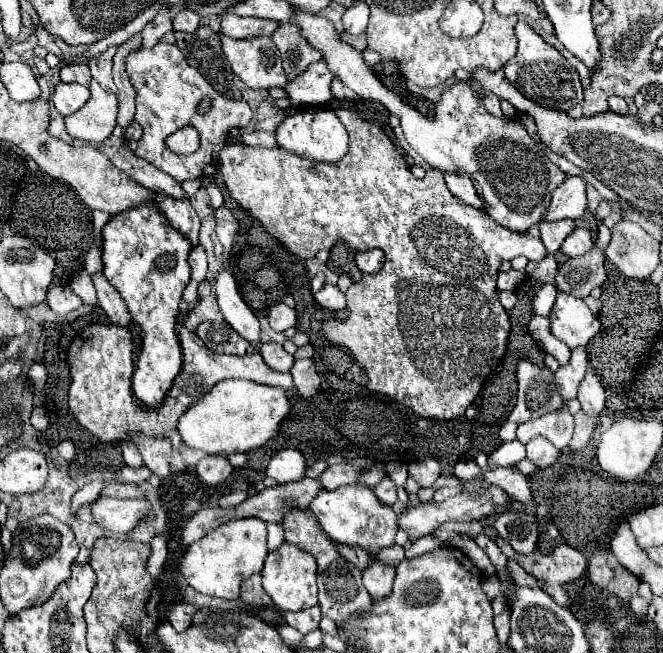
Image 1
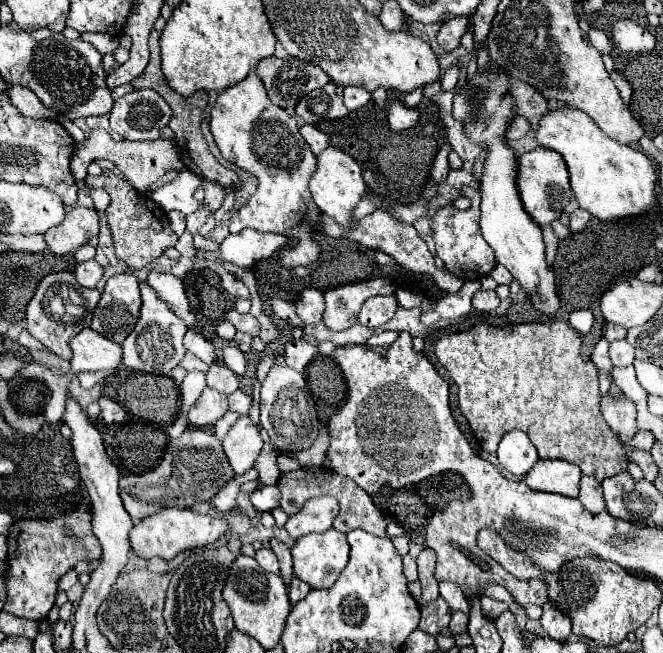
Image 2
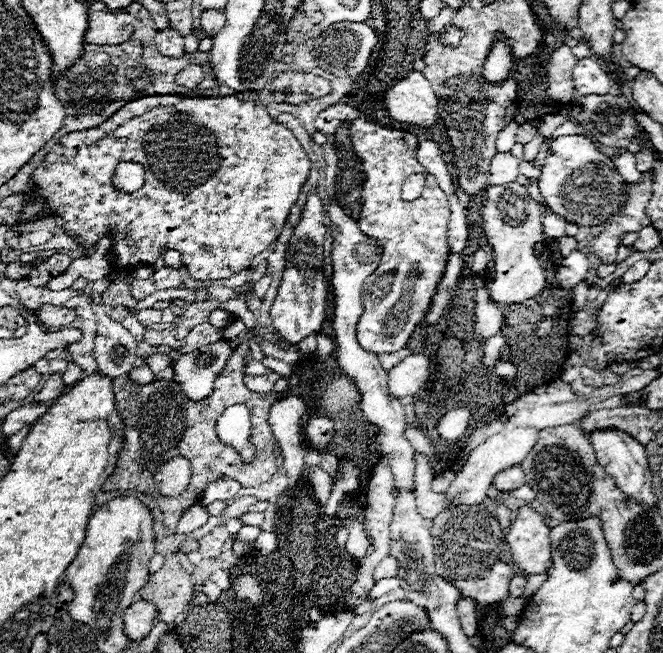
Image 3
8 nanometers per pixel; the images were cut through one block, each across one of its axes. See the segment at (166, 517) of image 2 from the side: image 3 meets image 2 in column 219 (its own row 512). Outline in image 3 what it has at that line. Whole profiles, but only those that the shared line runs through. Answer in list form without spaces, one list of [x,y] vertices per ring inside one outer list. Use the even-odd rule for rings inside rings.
[[[530,506],[518,510],[516,520],[512,520],[506,532],[506,544],[522,574],[540,574],[552,564],[550,526],[546,526],[544,516]]]

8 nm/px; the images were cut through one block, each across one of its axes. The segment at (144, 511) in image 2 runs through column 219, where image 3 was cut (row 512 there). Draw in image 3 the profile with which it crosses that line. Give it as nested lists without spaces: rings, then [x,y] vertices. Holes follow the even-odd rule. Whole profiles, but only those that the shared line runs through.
[[[452,506],[442,510],[430,524],[434,538],[434,556],[438,574],[452,582],[462,596],[478,604],[496,604],[508,596],[514,570],[502,562],[506,540],[500,522],[490,514],[488,506]]]

